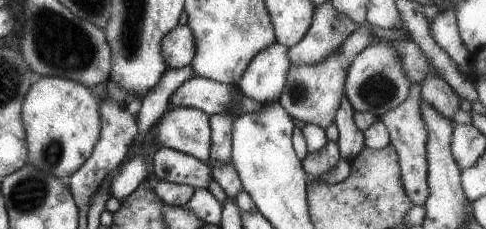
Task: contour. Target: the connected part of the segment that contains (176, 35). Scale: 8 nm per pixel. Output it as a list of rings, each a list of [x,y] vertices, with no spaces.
[[[177,25],[163,36],[161,54],[168,68],[178,69],[191,64],[195,56],[195,34],[189,25]]]

